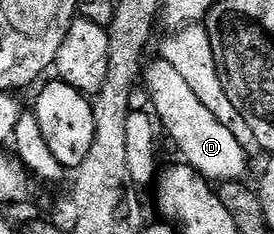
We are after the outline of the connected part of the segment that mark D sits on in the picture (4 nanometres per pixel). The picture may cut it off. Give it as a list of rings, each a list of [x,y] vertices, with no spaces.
[[[164,58],[151,62],[143,67],[142,86],[148,89],[148,98],[156,109],[154,114],[162,130],[164,125],[165,132],[176,141],[184,157],[181,159],[209,180],[230,182],[243,179],[243,174],[248,170],[249,151],[244,150],[242,144],[234,140],[234,132],[230,132],[226,124],[218,124],[218,120],[214,120],[214,112],[210,112],[210,108],[206,108],[206,104],[194,96],[187,73],[181,67],[179,70],[174,63]]]

